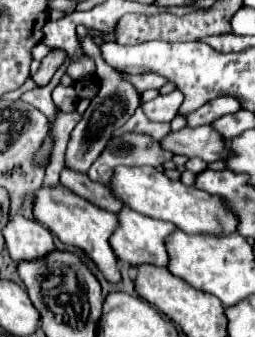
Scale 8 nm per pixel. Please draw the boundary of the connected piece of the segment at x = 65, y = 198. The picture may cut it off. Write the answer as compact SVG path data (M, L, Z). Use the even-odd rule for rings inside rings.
M61 184L55 186L55 188L39 188L35 192L33 214L35 214L37 222L41 222L53 234L57 234L57 238L63 244L69 244L69 246L75 246L75 248L83 250L95 262L95 266L101 270L101 274L111 284L121 282L121 272L117 268L117 256L115 256L115 252L113 252L113 248L109 244L109 238L113 236L113 232L119 226L117 214L93 206L91 202L83 200L81 196L73 194L69 188L65 188Z

